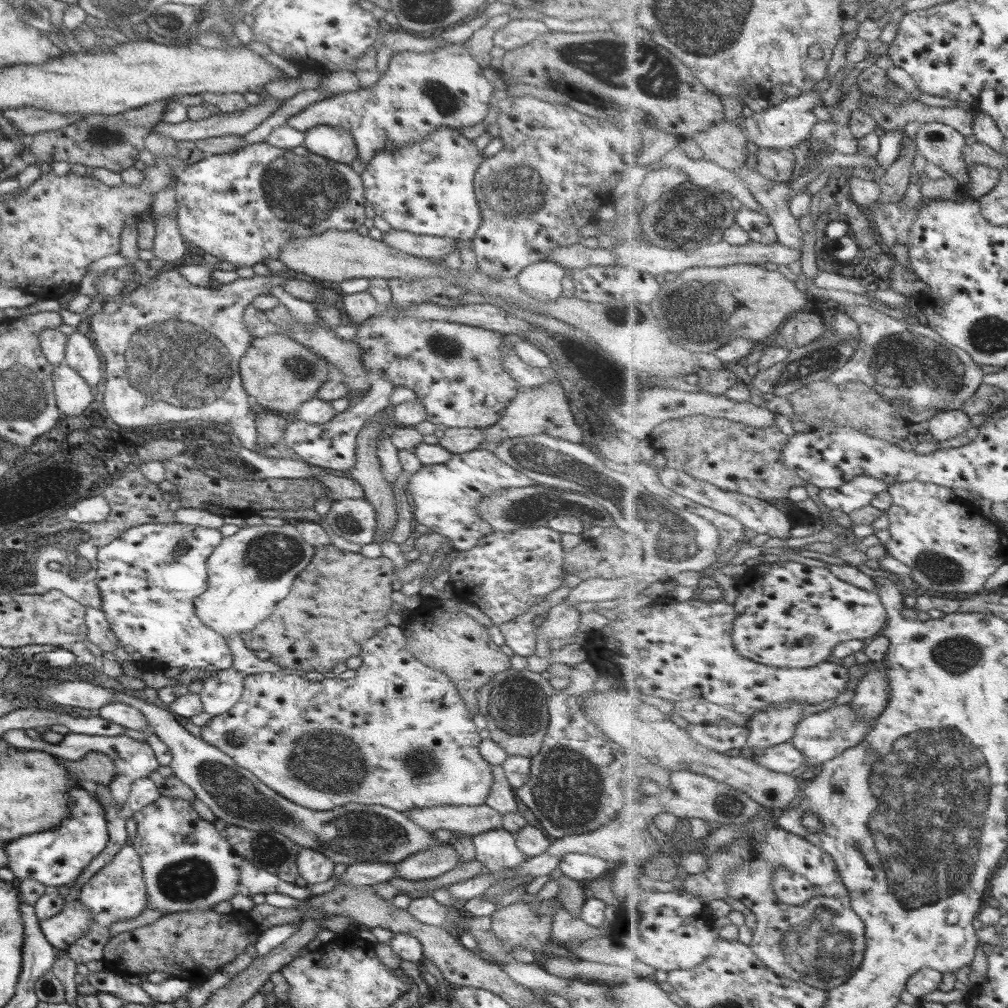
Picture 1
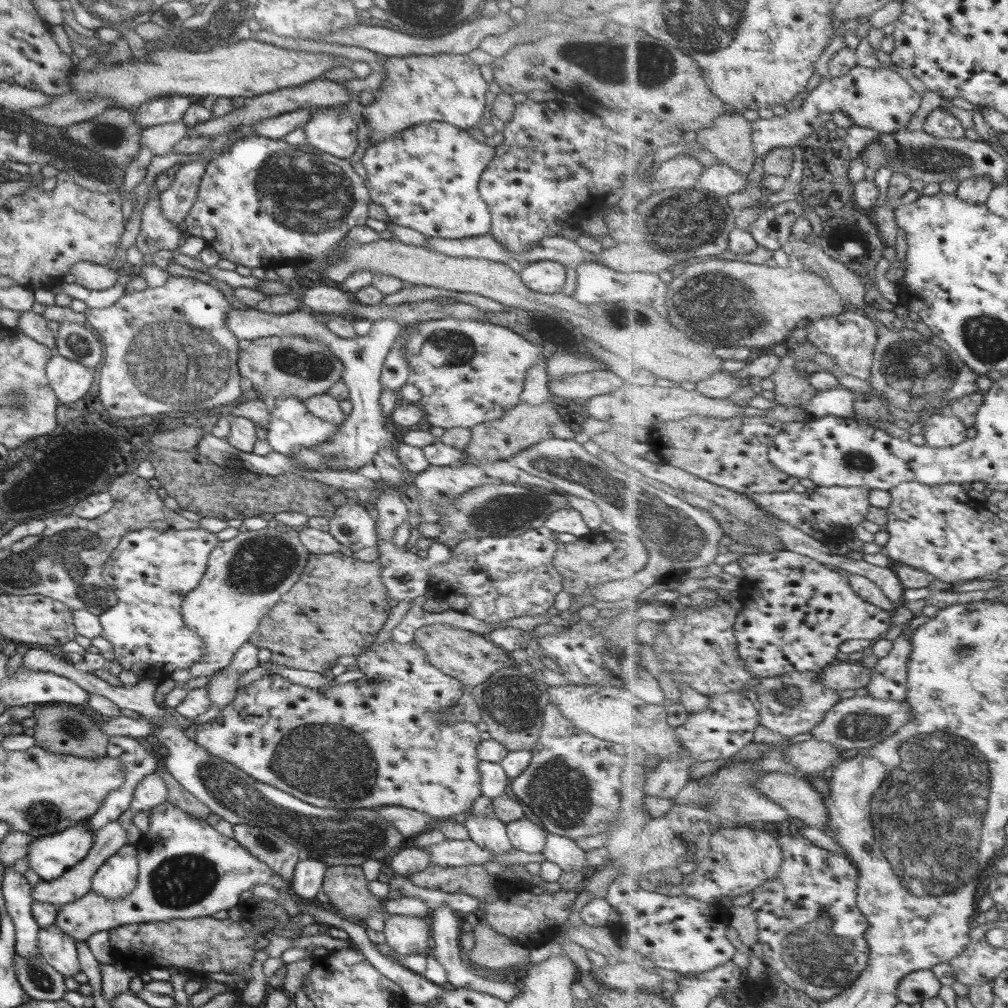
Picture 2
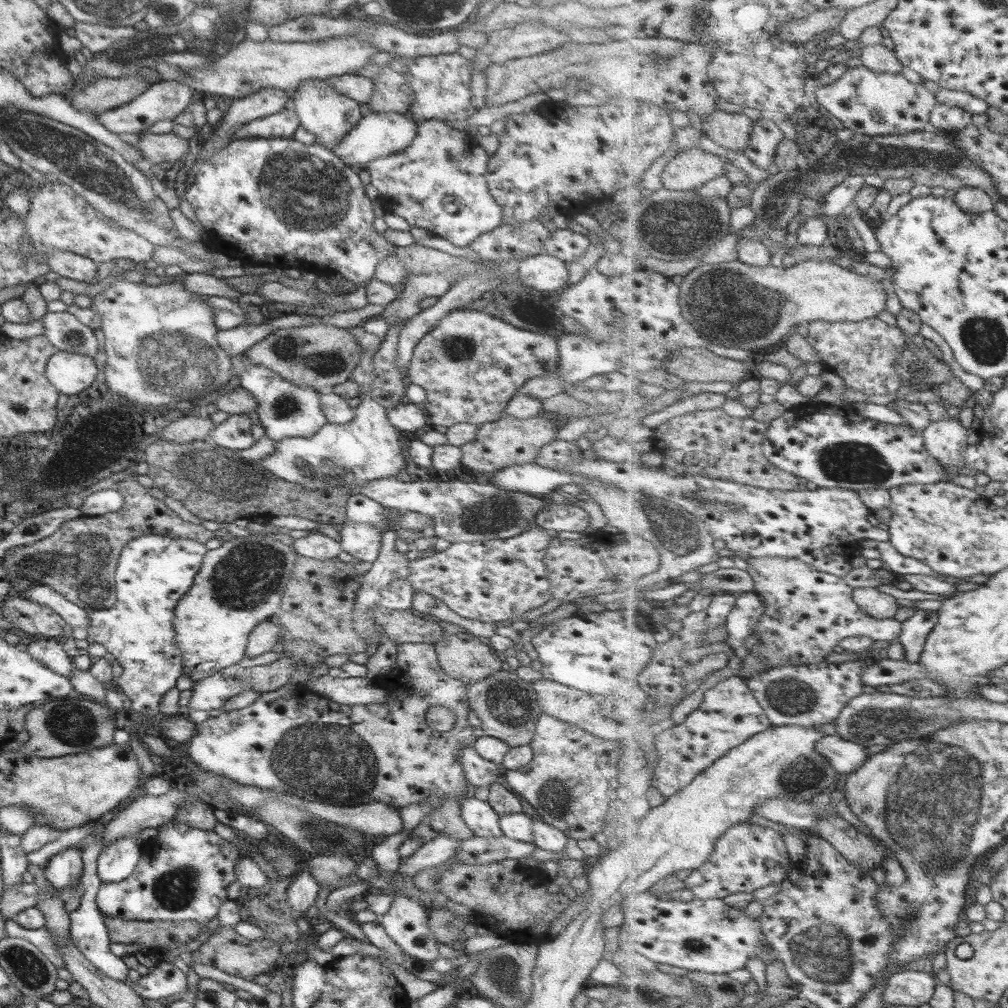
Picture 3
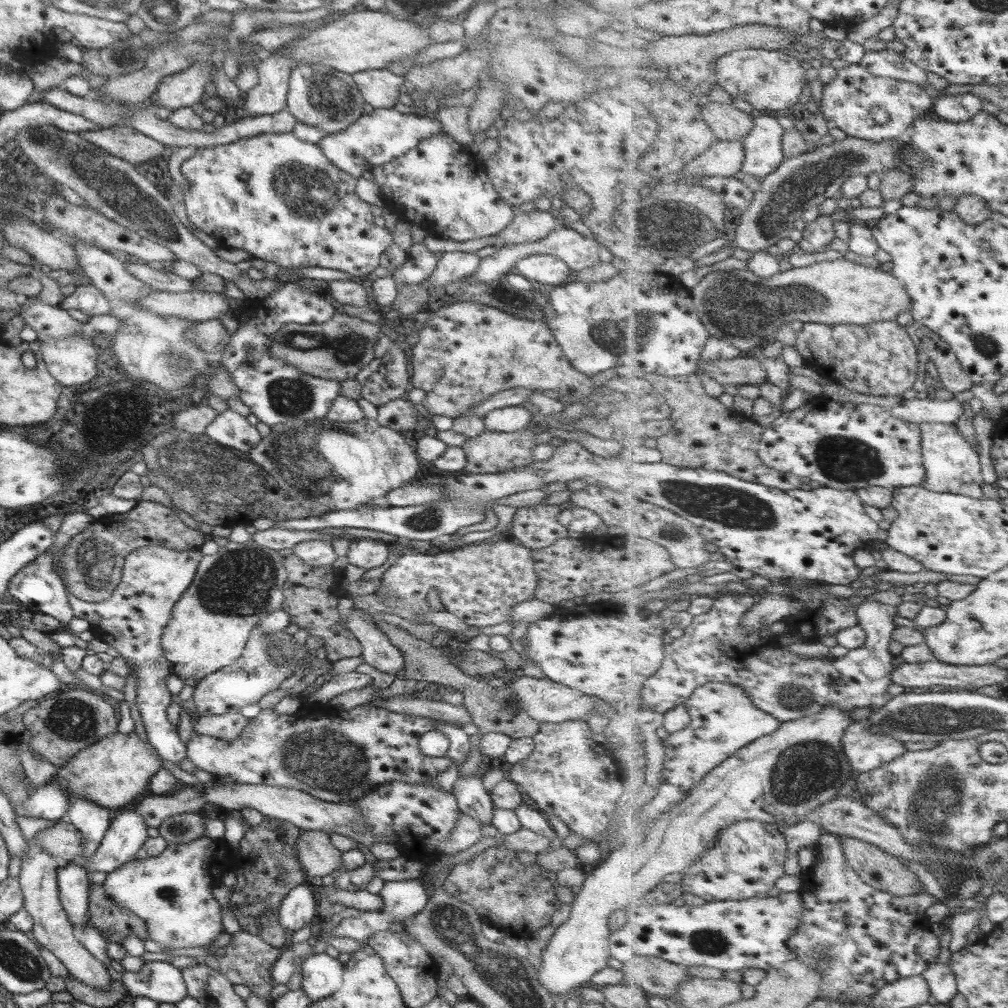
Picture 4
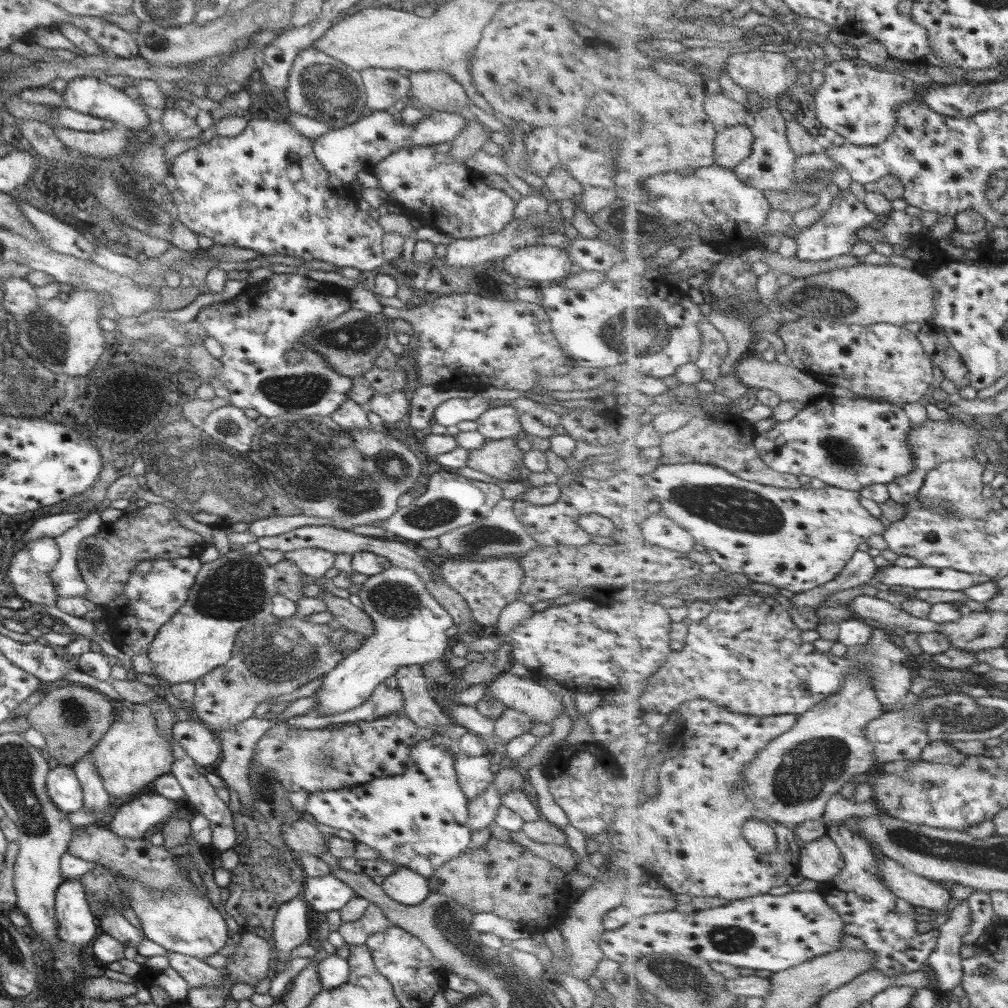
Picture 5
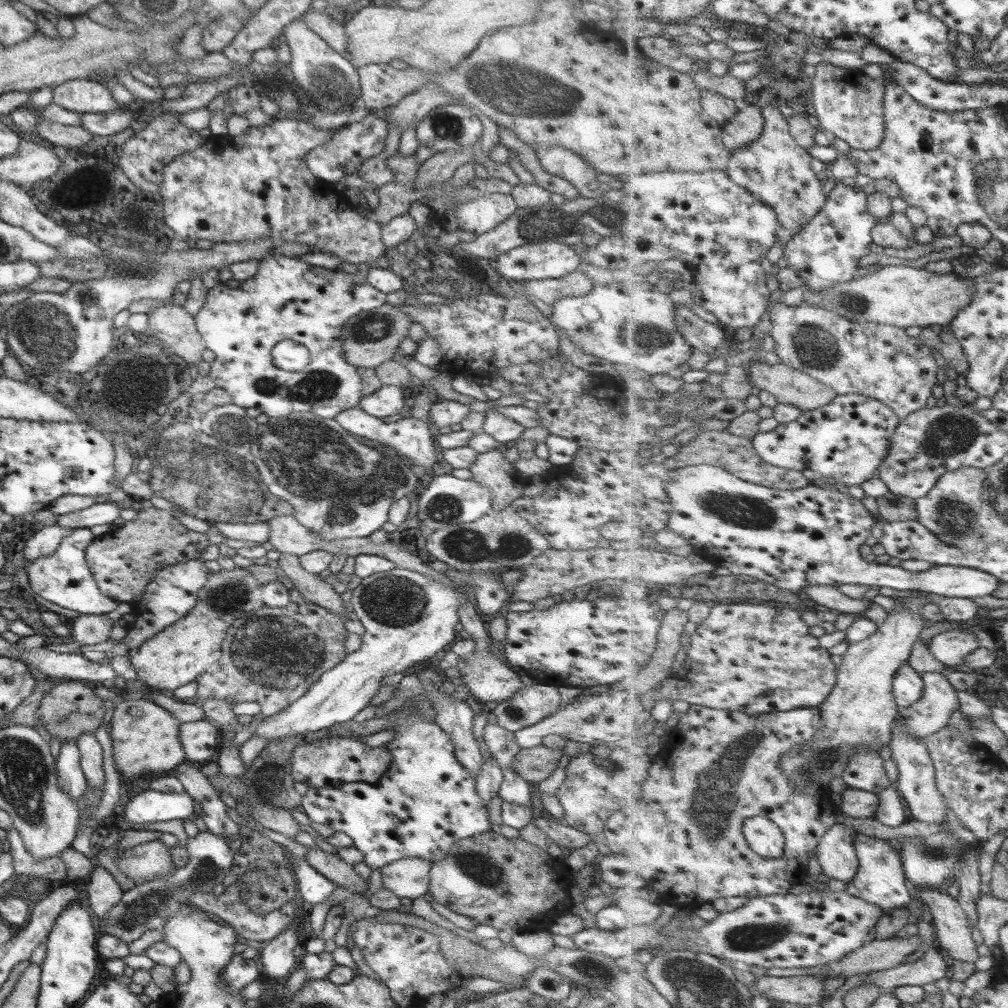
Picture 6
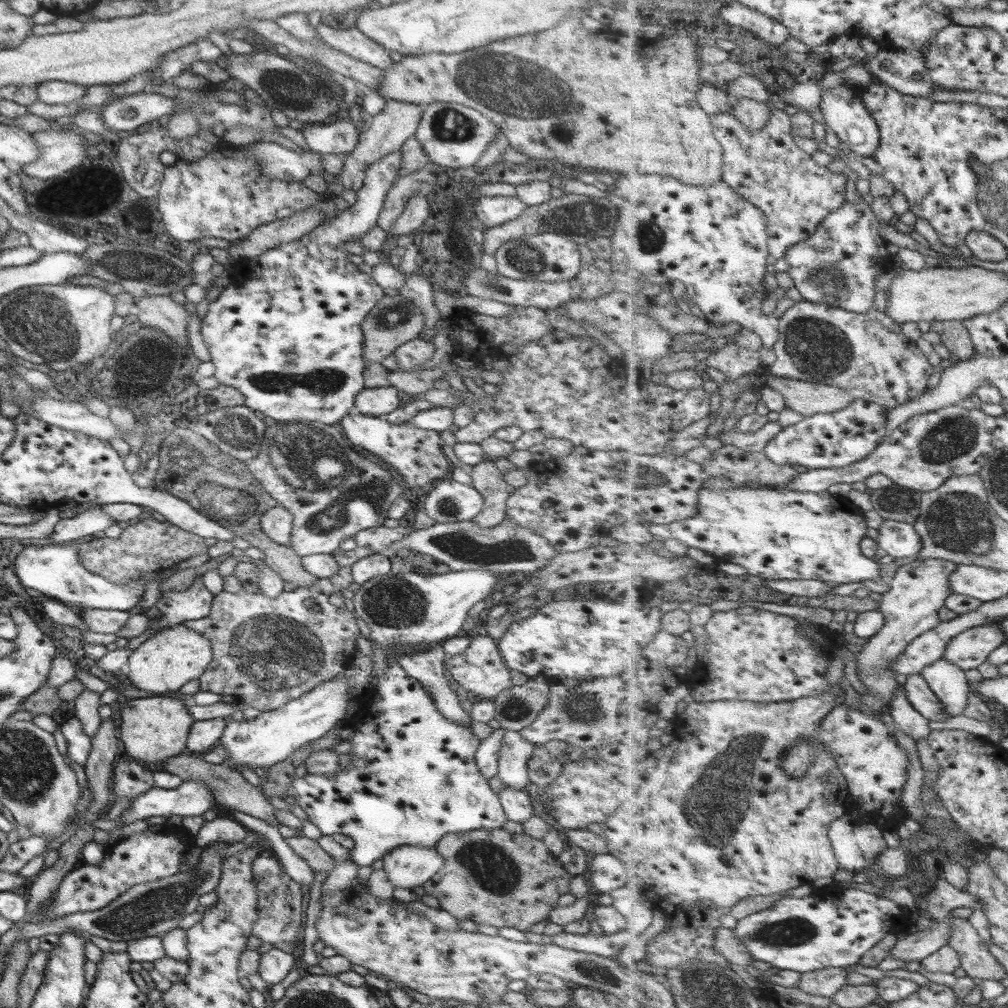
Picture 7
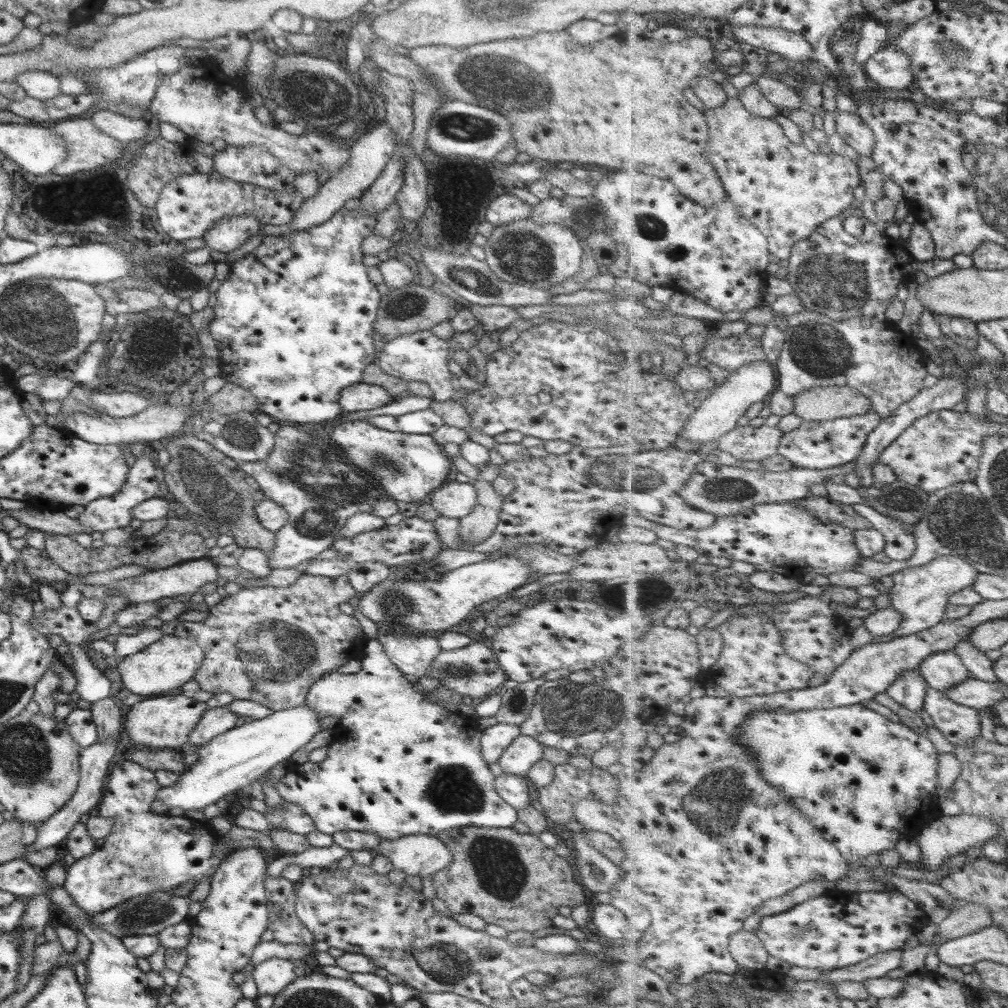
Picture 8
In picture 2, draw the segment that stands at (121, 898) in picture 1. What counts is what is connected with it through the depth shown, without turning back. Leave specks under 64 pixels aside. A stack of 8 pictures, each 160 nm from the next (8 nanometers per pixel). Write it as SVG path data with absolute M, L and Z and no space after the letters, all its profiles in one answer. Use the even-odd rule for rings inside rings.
M128 843L106 858L93 873L90 890L106 899L118 899L135 886L137 876L136 845Z

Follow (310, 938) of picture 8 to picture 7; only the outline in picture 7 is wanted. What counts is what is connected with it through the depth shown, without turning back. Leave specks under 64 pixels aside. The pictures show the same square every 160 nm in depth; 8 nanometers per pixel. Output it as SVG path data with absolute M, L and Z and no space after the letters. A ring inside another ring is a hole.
M259 854L252 860L252 877L257 893L257 920L253 923L251 934L267 944L275 942L292 942L297 940L299 929L303 928L301 910L303 887L291 880L280 862L271 854Z

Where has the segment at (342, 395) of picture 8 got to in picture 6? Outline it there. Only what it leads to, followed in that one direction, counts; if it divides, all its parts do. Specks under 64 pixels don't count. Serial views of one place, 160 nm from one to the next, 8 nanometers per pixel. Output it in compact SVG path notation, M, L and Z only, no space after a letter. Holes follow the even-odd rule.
M381 385L375 392L362 396L358 408L375 418L385 418L392 414L404 413L405 401L410 393L395 385Z

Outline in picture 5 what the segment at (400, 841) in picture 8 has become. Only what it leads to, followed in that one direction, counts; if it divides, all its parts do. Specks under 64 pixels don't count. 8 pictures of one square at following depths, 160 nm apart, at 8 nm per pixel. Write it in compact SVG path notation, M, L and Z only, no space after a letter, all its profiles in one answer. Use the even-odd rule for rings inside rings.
M395 867L395 870L383 877L379 886L395 902L405 906L415 906L430 893L428 879L419 876L407 867Z

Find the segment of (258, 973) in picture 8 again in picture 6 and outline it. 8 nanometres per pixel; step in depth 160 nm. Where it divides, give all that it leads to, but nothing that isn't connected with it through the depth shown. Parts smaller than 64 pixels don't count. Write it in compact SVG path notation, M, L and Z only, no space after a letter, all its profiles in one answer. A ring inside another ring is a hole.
M295 923L281 934L274 936L259 952L262 966L262 977L283 978L297 970L298 959L293 957L293 950L299 942L295 936Z

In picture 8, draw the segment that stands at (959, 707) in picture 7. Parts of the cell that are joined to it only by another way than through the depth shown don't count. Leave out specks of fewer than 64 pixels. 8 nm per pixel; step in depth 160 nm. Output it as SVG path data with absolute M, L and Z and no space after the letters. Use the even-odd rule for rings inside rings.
M955 650L929 655L920 672L929 686L943 693L969 679L969 669Z

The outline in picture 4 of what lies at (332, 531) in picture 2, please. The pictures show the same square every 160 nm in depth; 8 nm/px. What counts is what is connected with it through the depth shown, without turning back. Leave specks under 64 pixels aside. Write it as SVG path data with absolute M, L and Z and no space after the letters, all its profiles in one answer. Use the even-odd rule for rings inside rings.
M349 538L350 545L346 554L347 562L369 570L369 568L377 568L381 566L387 556L389 556L389 548L391 545L380 540L370 538Z

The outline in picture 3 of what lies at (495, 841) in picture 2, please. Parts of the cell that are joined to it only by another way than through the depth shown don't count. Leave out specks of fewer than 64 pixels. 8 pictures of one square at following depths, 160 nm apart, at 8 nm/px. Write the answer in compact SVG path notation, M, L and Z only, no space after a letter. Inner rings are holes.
M469 794L460 800L460 818L470 831L478 837L498 837L502 835L498 816L486 804Z

